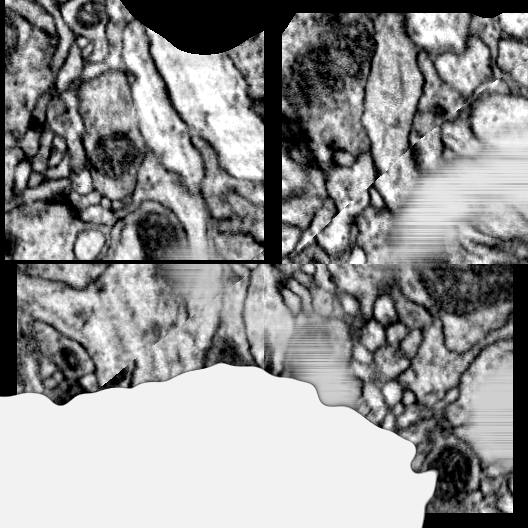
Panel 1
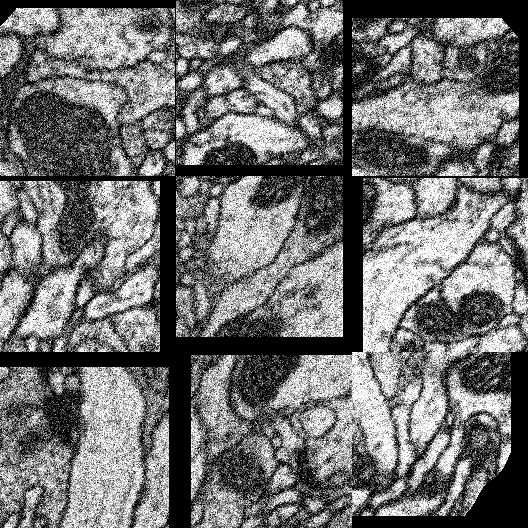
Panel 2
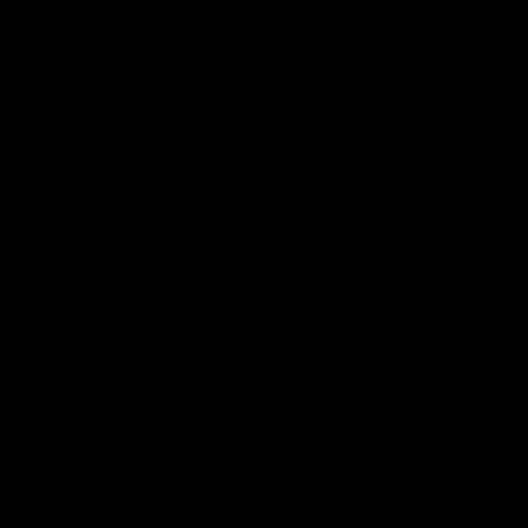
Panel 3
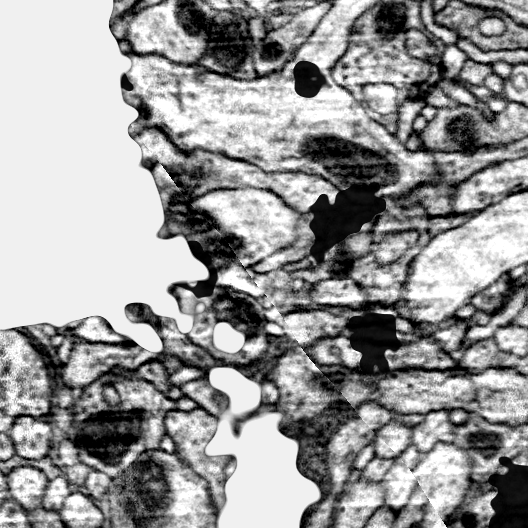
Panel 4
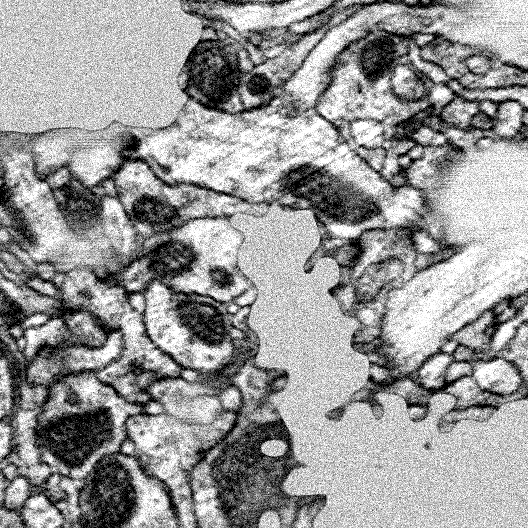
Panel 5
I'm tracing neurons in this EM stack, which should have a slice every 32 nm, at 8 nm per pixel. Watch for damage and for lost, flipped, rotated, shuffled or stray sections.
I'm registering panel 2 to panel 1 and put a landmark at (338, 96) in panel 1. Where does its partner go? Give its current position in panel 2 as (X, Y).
(8, 409)

